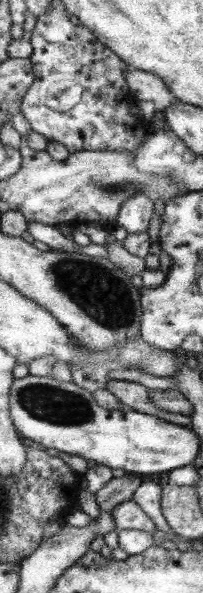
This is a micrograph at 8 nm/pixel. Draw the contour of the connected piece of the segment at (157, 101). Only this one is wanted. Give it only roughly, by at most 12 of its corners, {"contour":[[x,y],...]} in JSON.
{"contour":[[127,67],[135,99],[153,101],[163,111],[176,100],[151,73]]}

